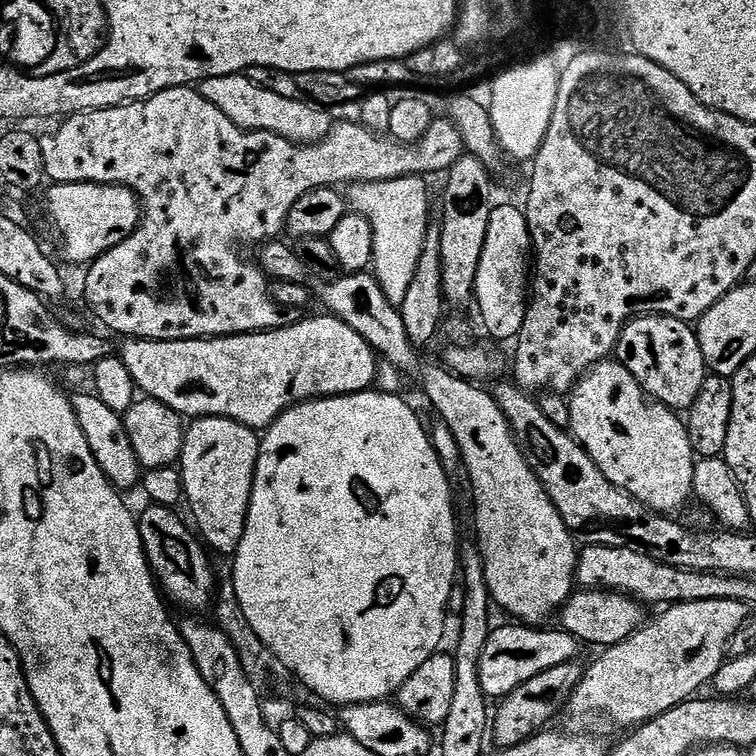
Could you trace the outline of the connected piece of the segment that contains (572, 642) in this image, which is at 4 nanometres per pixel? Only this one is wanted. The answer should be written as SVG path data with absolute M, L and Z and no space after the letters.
M508 622L505 628L493 627L486 638L486 646L482 646L481 661L478 662L478 678L481 679L482 690L489 698L503 698L518 690L522 682L530 682L534 674L542 674L542 670L551 670L554 666L562 666L562 662L570 662L581 654L582 645L569 632L548 626L525 626L520 622Z

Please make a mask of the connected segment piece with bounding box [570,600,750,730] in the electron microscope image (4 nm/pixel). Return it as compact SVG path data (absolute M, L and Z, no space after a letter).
M741 600L686 602L665 607L661 612L664 613L653 620L651 617L621 644L603 649L600 657L592 665L587 665L570 701L570 708L578 715L588 716L591 712L597 712L600 716L609 716L614 723L628 728L626 730L632 730L666 714L666 710L678 706L683 700L693 699L703 684L704 687L711 685L714 674L718 674L720 665L726 659L730 638L750 619L749 605Z

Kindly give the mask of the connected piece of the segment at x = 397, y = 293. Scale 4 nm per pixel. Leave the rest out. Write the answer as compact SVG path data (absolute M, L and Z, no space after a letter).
M403 176L386 182L356 182L346 192L351 211L370 222L373 238L370 268L385 298L397 306L406 302L414 270L418 270L418 258L422 258L422 246L426 242L430 223L428 183L423 176Z

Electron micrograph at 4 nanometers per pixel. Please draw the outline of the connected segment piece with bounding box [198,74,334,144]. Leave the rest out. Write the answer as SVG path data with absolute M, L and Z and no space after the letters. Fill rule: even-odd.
M247 75L219 76L200 81L198 91L206 102L218 106L230 122L249 132L273 132L282 138L292 140L295 144L314 144L321 140L333 126L333 117L323 107L303 99L287 100L278 94L270 94L270 90L262 90L262 86L254 86ZM328 115L328 116L327 116Z

